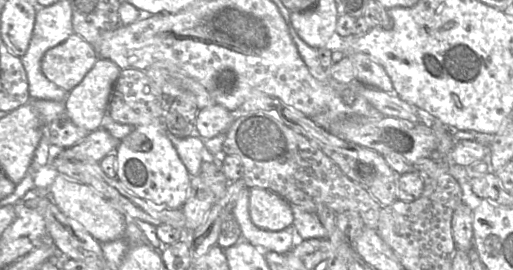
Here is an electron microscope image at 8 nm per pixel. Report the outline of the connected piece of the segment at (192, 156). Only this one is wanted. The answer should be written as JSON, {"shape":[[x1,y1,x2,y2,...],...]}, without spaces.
{"shape":[[167,131,166,135,191,176,199,175,203,160,207,162,213,161,213,155,207,152,205,140,201,137,178,138]]}

